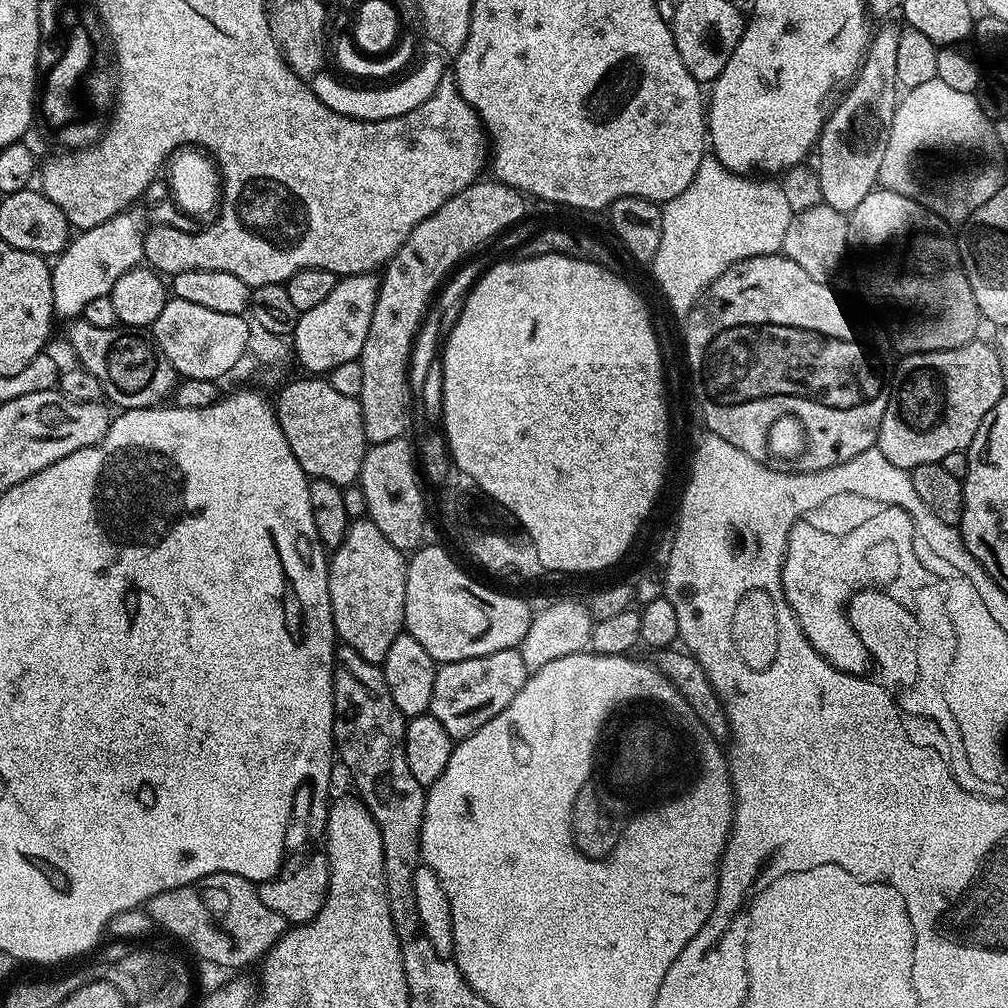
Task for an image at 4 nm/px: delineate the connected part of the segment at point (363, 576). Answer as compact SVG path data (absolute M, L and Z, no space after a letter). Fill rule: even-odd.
M356 518L349 523L342 546L330 556L328 589L339 643L345 648L353 648L366 658L366 662L377 666L383 665L386 650L390 650L394 638L405 631L405 571L405 553L386 542L386 534L367 518Z

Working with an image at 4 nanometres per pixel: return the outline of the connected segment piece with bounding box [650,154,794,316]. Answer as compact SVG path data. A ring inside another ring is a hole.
M708 154L699 164L698 172L686 190L682 190L676 198L665 201L661 207L662 239L656 255L650 261L650 268L657 286L674 313L686 316L709 285L738 261L775 255L781 251L784 233L794 213L781 185L764 180L767 179L728 171L714 156Z

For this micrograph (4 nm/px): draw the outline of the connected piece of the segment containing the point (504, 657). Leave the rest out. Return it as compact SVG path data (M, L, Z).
M519 648L498 650L494 654L455 660L449 664L441 663L434 678L430 714L438 718L442 726L446 726L446 734L450 734L453 741L462 741L474 734L474 730L490 722L494 714L506 710L514 694L518 694L518 690L522 690L522 686L528 681L529 675Z

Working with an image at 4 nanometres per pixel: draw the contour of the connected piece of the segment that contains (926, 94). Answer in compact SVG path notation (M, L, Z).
M937 79L922 82L922 86L909 88L899 97L892 123L898 128L900 124L900 132L892 130L888 135L885 154L882 155L879 187L908 196L945 221L963 222L971 212L978 210L978 206L982 206L982 202L986 202L986 198L994 198L994 194L1006 183L1006 153L999 146L993 121L982 112L973 93L954 90Z

